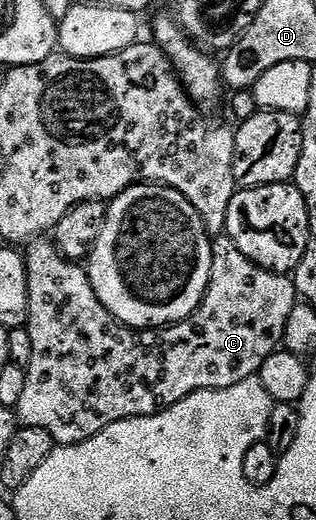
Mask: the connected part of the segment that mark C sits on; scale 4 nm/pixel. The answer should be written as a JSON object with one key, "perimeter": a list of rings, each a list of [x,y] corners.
{"perimeter":[[[225,235],[215,236],[212,247],[212,271],[210,272],[210,282],[206,288],[204,299],[196,307],[196,311],[188,319],[177,321],[175,325],[168,325],[160,329],[132,329],[128,325],[120,325],[114,317],[96,299],[96,291],[92,291],[89,272],[81,264],[69,261],[63,253],[58,250],[53,240],[34,241],[30,245],[30,250],[25,250],[26,266],[28,267],[28,319],[24,328],[28,335],[32,335],[32,359],[26,366],[26,378],[24,379],[24,392],[16,410],[16,417],[22,425],[28,427],[40,427],[52,435],[52,439],[58,445],[75,445],[84,443],[92,439],[104,427],[108,427],[117,421],[132,419],[133,417],[151,417],[160,412],[161,409],[172,407],[180,403],[188,395],[198,393],[201,389],[223,389],[232,387],[232,383],[240,383],[244,379],[257,375],[264,359],[272,355],[282,345],[284,327],[288,327],[288,315],[292,315],[292,307],[299,304],[300,298],[293,280],[285,273],[273,273],[267,269],[262,269],[252,259],[248,259],[235,247],[232,239]]]}

